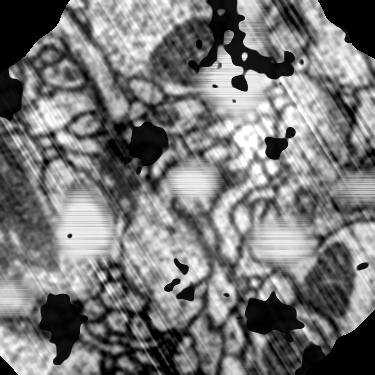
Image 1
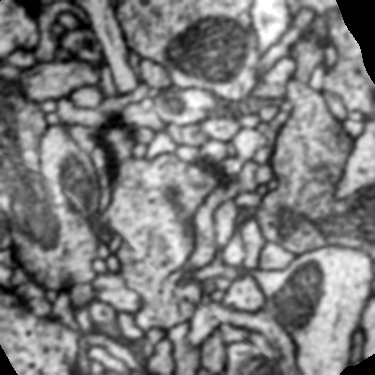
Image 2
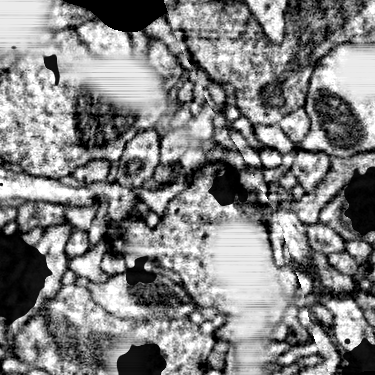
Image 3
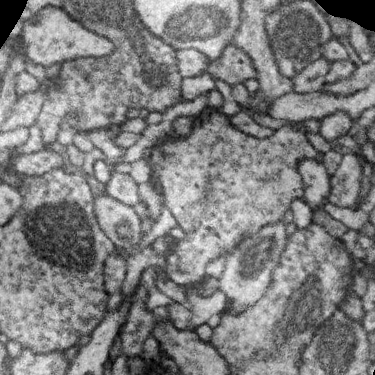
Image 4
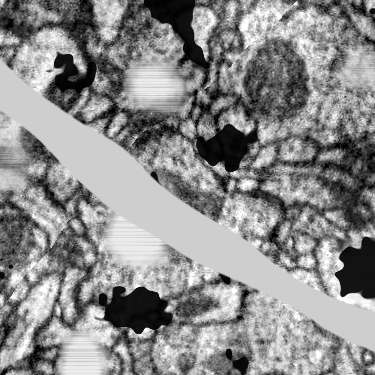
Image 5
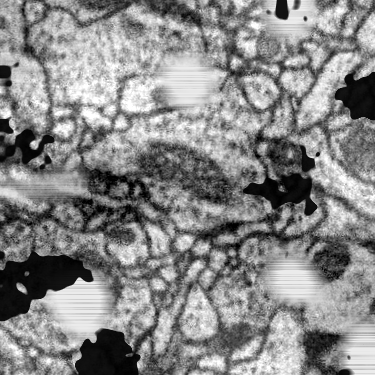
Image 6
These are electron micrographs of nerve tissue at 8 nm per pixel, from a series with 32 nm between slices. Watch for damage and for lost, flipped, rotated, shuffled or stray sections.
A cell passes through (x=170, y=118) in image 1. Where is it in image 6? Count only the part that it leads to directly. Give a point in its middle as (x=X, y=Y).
(x=127, y=241)

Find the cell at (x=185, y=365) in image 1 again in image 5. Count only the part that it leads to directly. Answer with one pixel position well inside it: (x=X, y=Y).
(x=54, y=333)

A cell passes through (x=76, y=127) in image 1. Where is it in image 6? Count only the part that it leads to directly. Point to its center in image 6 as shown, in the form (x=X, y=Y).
(x=63, y=130)

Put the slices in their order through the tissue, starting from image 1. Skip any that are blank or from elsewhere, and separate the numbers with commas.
1, 2, 3, 4, 5, 6

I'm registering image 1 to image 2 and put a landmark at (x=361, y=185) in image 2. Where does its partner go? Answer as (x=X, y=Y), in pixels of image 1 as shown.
(x=369, y=155)

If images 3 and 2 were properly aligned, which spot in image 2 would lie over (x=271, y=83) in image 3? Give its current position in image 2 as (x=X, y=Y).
(x=297, y=214)

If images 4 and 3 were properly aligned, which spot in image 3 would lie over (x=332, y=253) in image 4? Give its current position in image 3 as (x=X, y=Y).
(x=190, y=366)

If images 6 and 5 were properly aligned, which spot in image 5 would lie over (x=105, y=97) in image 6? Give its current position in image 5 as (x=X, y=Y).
(x=253, y=298)

